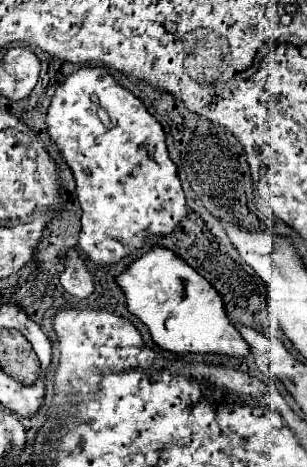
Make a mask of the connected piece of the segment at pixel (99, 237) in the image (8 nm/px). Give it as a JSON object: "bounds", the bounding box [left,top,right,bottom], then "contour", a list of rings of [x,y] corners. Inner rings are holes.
{"bounds":[47,68,187,266],"contour":[[[79,68],[77,72],[73,72],[53,94],[53,100],[51,100],[51,106],[49,106],[49,112],[47,112],[47,126],[49,126],[49,138],[59,146],[63,158],[67,160],[67,164],[71,166],[73,170],[73,176],[75,176],[75,182],[77,182],[77,198],[79,198],[79,204],[81,204],[81,234],[79,234],[79,244],[77,244],[77,252],[87,258],[89,262],[97,264],[97,266],[111,266],[111,264],[117,264],[119,260],[123,260],[125,256],[133,254],[137,248],[141,248],[149,236],[169,236],[177,226],[179,222],[187,216],[185,212],[185,196],[183,196],[183,188],[181,188],[181,180],[177,176],[177,166],[171,162],[169,158],[169,152],[167,152],[167,146],[165,146],[165,132],[163,132],[163,126],[147,112],[147,108],[143,106],[143,102],[139,98],[135,98],[129,90],[125,90],[123,86],[119,86],[111,74],[107,74],[107,70],[103,68]],[[103,108],[109,112],[109,118],[113,122],[115,128],[107,130],[103,128],[99,116],[97,116],[97,110]]]}

